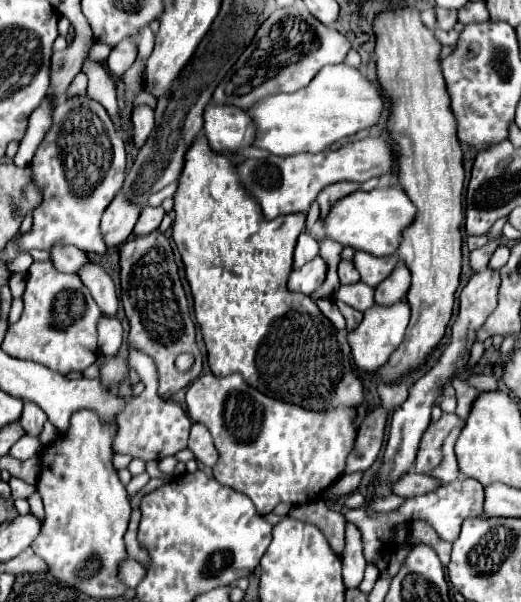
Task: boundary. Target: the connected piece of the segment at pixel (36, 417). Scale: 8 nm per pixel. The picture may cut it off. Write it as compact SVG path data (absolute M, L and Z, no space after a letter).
M23 401L23 413L19 417L21 427L25 429L27 435L39 435L43 423L45 423L45 413L41 409L37 409L37 405L33 405L33 401Z

